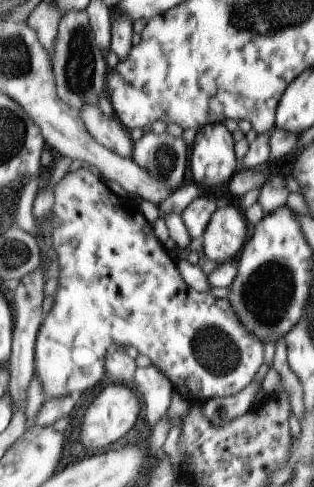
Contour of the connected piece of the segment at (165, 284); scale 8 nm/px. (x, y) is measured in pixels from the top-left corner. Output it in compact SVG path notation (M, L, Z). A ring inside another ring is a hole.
M82 166L73 174L66 176L65 180L55 186L53 191L53 205L49 213L48 223L51 226L51 237L48 240L50 247L55 252L55 261L59 265L59 275L57 276L57 290L53 300L53 305L47 315L44 315L41 325L39 325L35 346L34 346L34 371L37 375L37 381L41 385L41 391L46 399L52 400L64 396L77 395L83 393L85 389L91 389L93 385L98 385L99 380L104 375L104 363L107 353L112 348L121 349L124 346L131 346L136 349L138 355L147 355L151 365L165 375L173 391L180 399L188 403L203 403L212 398L229 397L235 395L252 383L253 377L263 362L263 347L259 339L253 333L247 333L239 319L235 319L233 309L229 307L227 299L215 299L207 293L198 293L189 289L179 277L175 262L171 256L164 250L163 245L155 239L152 231L152 225L147 223L141 215L140 210L133 200L128 197L121 198L109 191L99 179L96 172L90 167Z

